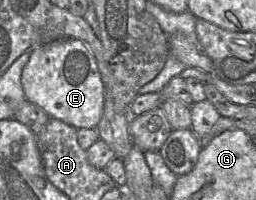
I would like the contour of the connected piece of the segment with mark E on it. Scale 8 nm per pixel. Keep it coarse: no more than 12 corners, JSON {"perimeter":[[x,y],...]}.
{"perimeter":[[78,39],[31,50],[25,97],[78,129],[97,128],[104,85]]}

